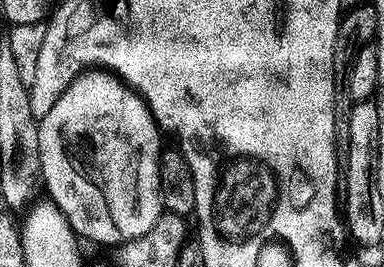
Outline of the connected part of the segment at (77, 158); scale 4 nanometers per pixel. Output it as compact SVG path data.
M82 70L69 81L67 90L59 94L55 106L40 117L37 125L40 183L47 191L63 218L73 214L67 208L79 208L81 214L71 218L70 225L82 241L94 240L97 244L120 245L123 242L121 228L115 224L109 208L163 208L159 166L163 151L162 133L157 121L149 112L144 100L121 79L108 70Z

